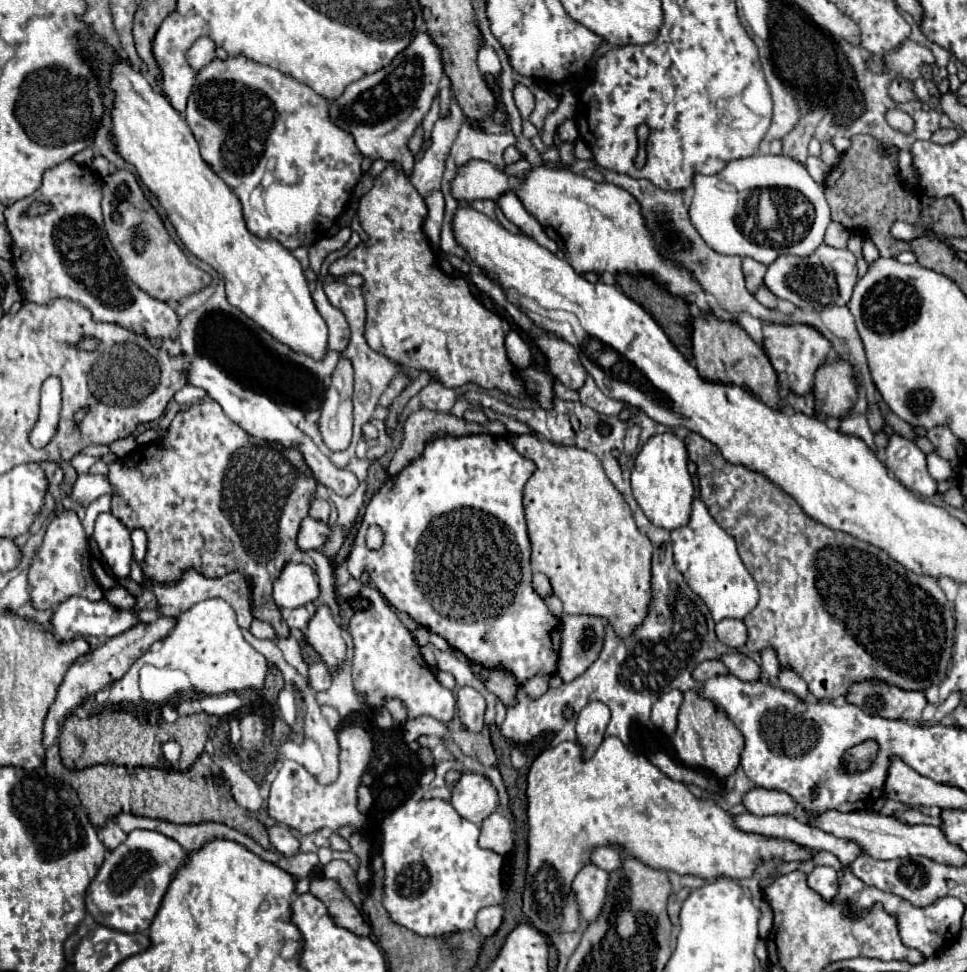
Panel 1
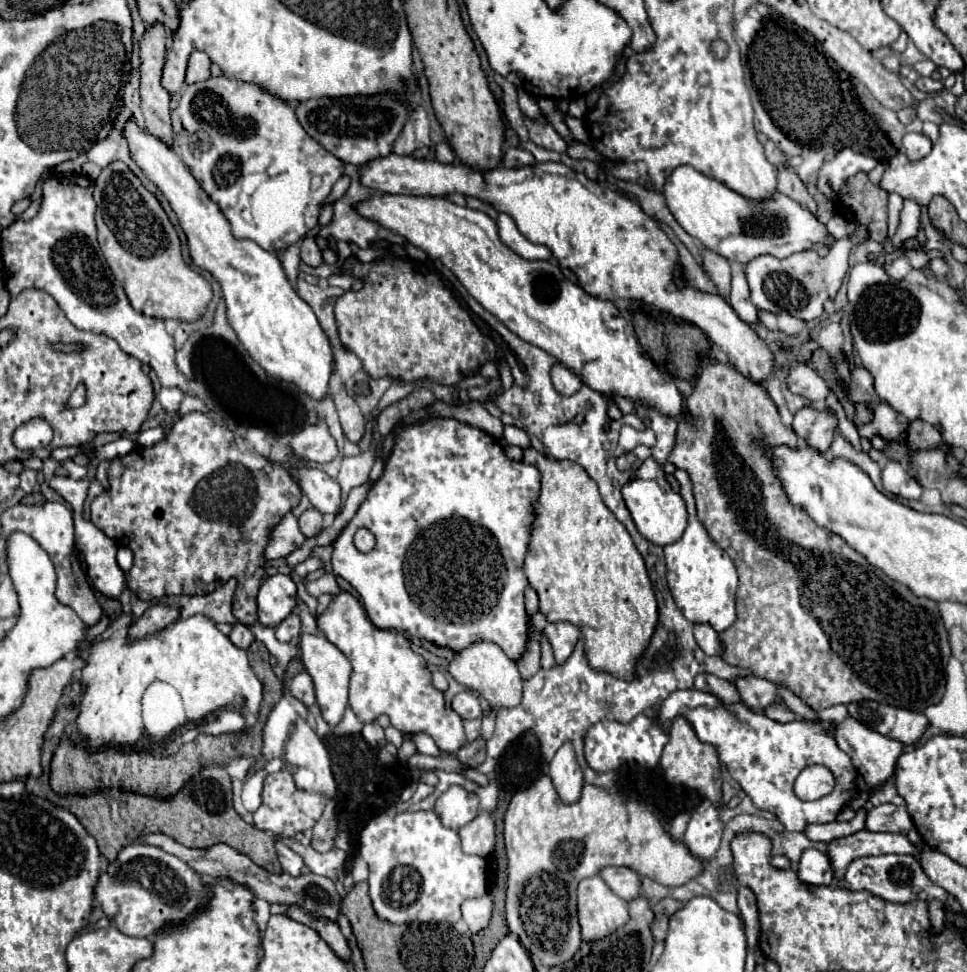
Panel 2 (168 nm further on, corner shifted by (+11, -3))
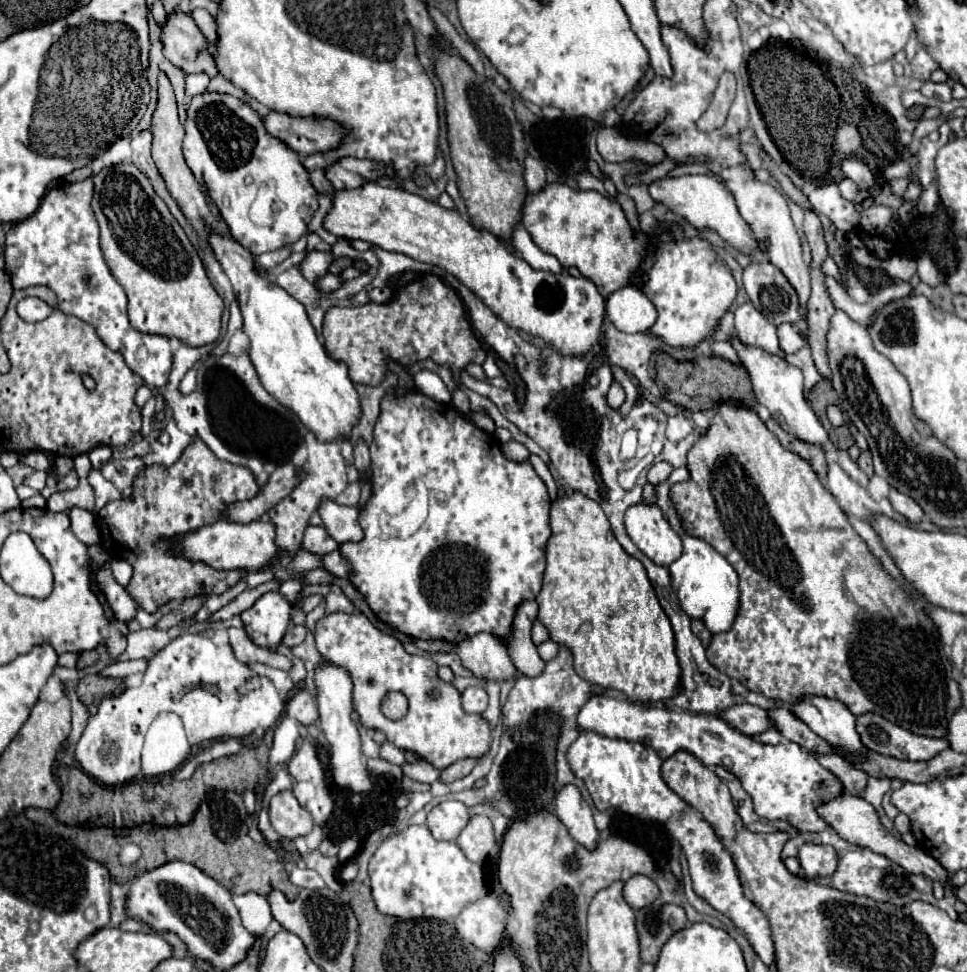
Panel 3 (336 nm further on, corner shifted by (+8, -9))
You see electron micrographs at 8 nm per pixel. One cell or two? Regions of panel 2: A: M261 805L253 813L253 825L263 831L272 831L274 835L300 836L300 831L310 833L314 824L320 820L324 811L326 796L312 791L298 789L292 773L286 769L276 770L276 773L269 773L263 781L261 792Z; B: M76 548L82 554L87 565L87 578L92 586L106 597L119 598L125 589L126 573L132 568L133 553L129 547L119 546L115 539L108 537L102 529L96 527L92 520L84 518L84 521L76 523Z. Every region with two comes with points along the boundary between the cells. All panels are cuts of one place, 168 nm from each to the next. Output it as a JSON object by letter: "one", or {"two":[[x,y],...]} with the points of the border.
{"A":"one","B":{"two":[[119,546],[116,551],[116,562],[125,573]]}}

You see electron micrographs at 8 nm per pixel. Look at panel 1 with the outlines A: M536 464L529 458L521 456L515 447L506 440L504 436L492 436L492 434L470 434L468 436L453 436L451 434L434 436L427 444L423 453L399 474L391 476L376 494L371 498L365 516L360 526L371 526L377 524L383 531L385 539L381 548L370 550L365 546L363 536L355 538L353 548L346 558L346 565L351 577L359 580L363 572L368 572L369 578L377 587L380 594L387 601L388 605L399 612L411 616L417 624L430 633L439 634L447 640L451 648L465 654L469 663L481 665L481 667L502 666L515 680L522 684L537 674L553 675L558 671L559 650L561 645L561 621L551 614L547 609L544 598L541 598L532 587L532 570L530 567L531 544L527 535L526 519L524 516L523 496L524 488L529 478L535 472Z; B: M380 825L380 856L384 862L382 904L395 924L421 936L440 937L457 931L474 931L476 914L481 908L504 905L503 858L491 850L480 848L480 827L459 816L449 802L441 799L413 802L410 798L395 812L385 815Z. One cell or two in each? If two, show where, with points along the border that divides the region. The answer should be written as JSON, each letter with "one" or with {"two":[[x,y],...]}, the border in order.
{"A":"one","B":"one"}

